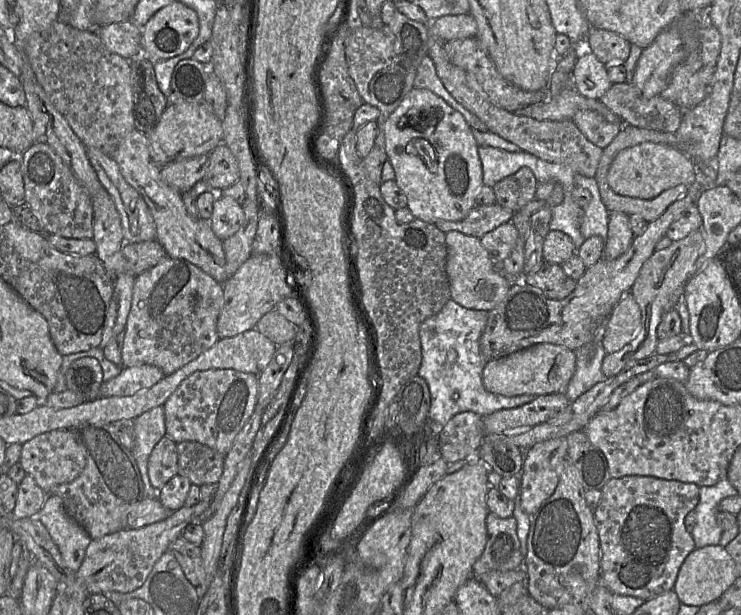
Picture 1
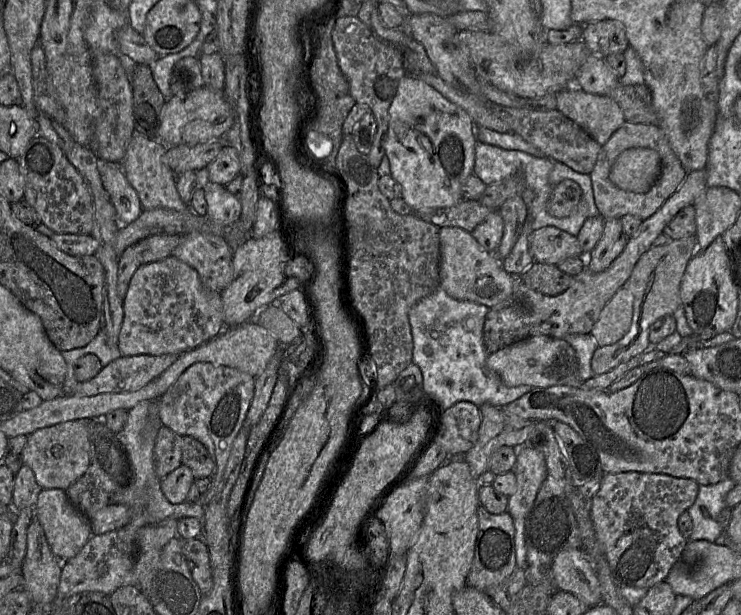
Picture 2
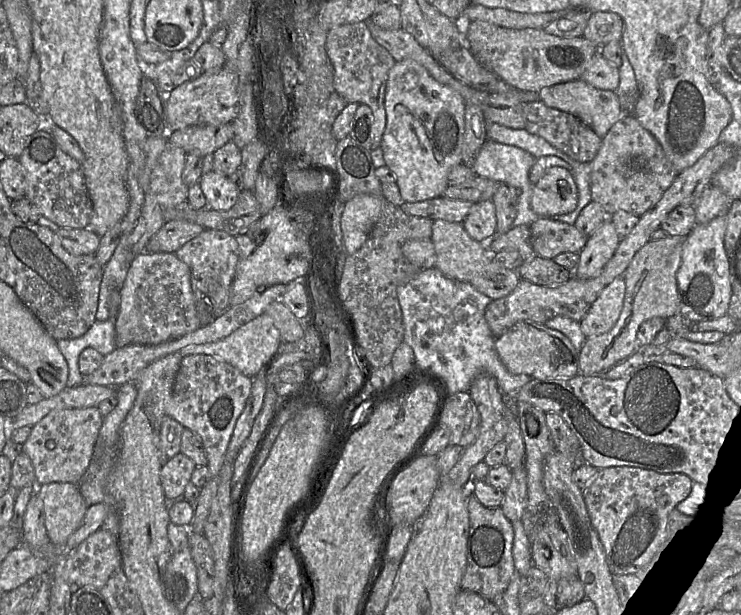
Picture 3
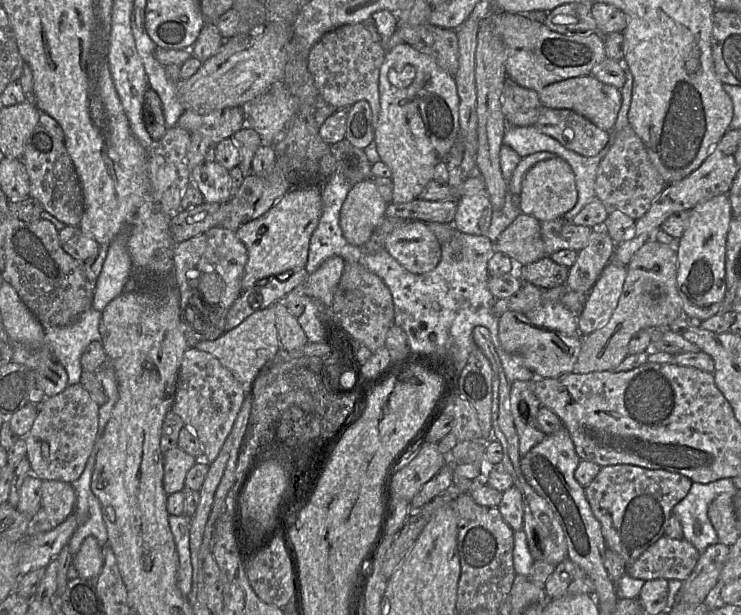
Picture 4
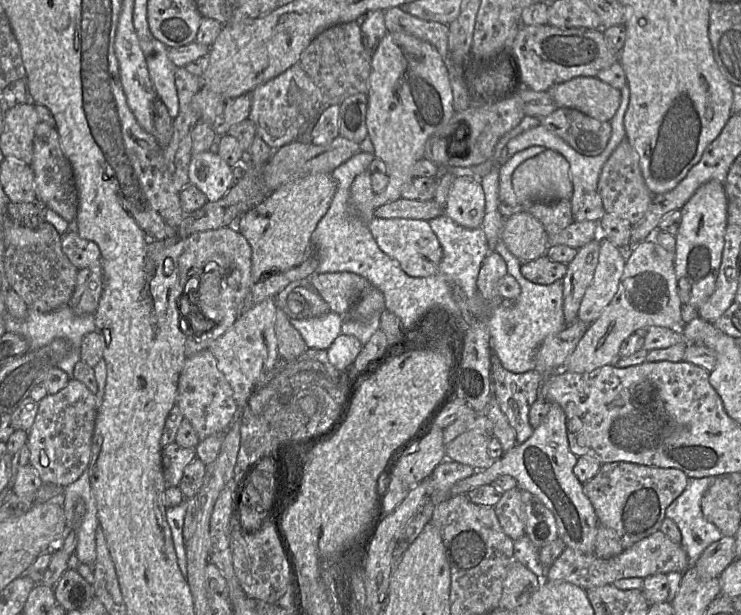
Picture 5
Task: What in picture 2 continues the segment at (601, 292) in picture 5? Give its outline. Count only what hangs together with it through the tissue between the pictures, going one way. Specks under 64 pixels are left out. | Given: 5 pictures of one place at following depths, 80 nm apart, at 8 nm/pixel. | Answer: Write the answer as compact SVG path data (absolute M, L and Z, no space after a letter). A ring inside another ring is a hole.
M624 286L604 306L591 335L599 346L614 344L628 332L633 317L633 295Z

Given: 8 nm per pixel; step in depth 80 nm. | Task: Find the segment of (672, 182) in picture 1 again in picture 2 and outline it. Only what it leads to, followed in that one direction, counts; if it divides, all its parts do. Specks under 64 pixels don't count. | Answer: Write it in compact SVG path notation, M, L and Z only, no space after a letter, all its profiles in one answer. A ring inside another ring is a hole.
M630 148L623 151L611 167L609 178L620 189L646 193L659 177L659 154L649 148Z

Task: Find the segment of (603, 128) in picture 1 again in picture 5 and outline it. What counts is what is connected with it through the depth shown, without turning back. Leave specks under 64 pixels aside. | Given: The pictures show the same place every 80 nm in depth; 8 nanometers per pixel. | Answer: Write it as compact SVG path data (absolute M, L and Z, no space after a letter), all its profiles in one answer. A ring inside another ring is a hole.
M578 76L553 85L547 93L558 108L576 109L602 122L609 122L620 104L621 92L597 77Z

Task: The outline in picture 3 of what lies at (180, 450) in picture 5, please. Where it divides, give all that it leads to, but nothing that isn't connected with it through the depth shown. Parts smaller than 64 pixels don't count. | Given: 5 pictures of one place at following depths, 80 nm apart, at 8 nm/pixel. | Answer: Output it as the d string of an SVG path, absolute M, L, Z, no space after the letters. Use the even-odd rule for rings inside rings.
M181 452L164 463L160 478L165 497L170 504L184 498L185 487L196 467L195 463Z

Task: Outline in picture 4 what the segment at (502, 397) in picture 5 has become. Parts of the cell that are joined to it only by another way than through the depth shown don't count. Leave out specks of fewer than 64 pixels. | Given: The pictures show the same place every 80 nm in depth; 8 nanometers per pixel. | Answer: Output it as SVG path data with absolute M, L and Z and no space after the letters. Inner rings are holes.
M517 380L510 385L510 409L519 436L521 457L546 436L537 421L542 405L534 393L534 381Z

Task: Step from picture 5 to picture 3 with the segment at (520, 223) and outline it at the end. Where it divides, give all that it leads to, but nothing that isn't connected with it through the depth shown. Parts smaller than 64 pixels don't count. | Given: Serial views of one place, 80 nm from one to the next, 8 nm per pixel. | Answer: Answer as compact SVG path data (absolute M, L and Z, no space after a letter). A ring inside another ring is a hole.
M512 226L512 228L504 234L495 234L495 236L488 241L488 250L493 254L504 250L516 250L524 262L530 260L535 256L531 244L531 226Z

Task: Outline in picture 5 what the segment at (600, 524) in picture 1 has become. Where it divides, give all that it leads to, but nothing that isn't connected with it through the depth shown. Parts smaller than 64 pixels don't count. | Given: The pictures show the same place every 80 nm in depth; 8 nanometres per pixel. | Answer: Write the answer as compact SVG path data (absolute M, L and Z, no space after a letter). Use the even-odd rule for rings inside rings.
M631 462L601 465L598 473L584 484L600 524L613 530L627 549L660 530L667 507L685 490L688 476L676 468L660 468Z

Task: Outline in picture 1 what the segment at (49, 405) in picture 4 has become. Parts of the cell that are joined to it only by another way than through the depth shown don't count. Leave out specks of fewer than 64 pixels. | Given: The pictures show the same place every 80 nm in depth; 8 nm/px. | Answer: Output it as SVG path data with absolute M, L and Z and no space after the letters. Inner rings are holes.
M60 429L42 433L24 443L20 464L43 491L50 493L54 487L70 483L79 477L86 466L86 456L71 431Z

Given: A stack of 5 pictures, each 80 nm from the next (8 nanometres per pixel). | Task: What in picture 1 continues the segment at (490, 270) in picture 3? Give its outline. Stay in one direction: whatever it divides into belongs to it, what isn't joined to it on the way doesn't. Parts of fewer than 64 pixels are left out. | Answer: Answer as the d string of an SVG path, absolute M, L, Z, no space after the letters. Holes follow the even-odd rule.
M449 231L445 234L445 242L451 299L460 306L473 310L490 311L499 305L507 296L511 284L502 273L494 269L494 261L480 239L459 231Z

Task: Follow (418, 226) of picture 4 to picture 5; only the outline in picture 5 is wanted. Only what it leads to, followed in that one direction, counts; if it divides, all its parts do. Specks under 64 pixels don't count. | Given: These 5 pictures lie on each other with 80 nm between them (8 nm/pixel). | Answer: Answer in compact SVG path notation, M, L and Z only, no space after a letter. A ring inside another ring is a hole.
M374 217L367 223L367 227L380 249L392 259L395 259L409 276L428 277L438 273L439 265L442 260L442 248L428 221L405 218L383 219Z

